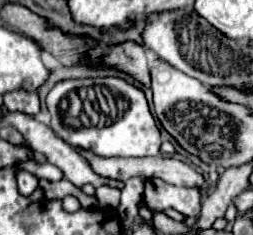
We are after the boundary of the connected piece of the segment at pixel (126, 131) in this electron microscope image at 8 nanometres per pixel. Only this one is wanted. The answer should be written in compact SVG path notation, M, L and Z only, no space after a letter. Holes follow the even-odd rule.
M107 76L107 78L89 78L89 80L71 79L63 80L63 82L57 82L51 92L47 94L45 98L45 104L47 104L47 110L51 114L52 120L50 127L61 134L61 138L65 138L67 144L75 146L75 148L81 148L81 150L89 150L93 152L95 156L103 156L103 158L109 158L109 156L135 156L135 158L145 158L145 156L159 156L159 148L161 148L161 130L159 130L159 124L157 120L153 118L151 110L149 110L149 104L147 104L147 98L145 98L145 92L123 80L123 78L115 78L115 76ZM93 84L99 84L99 86L107 86L111 88L113 92L119 92L119 96L127 96L127 112L123 112L123 116L119 116L119 120L115 120L109 128L67 128L63 124L61 117L61 110L59 110L59 104L61 100L75 88L81 86L93 86ZM53 116L58 116L59 120L55 120Z

